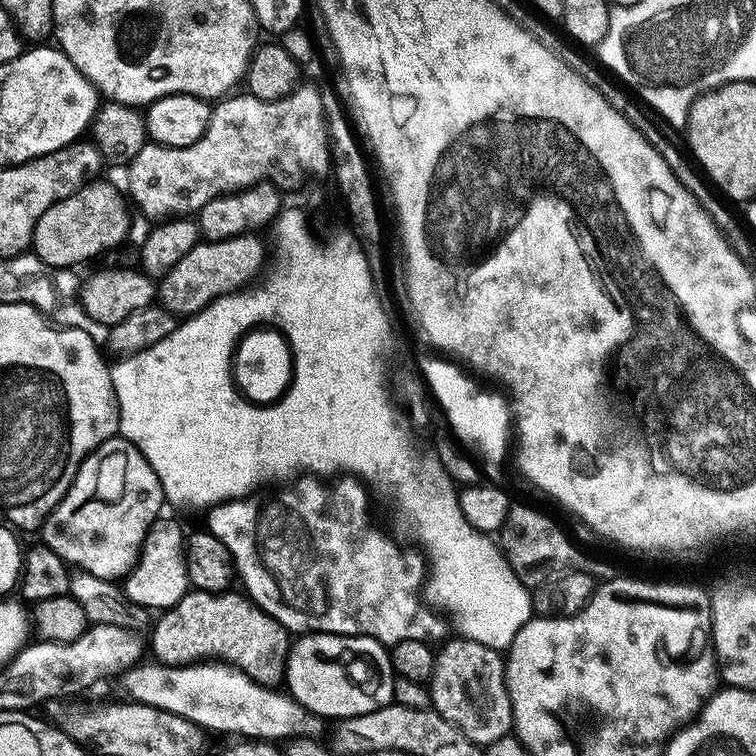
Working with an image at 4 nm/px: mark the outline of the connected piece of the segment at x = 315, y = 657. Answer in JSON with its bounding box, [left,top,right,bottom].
[286,632,393,718]

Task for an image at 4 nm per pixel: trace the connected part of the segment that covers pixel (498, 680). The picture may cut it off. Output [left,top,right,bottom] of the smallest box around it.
[430,640,513,746]

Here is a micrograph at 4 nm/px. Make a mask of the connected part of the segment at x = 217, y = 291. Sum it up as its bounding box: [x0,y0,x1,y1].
[158,235,262,318]

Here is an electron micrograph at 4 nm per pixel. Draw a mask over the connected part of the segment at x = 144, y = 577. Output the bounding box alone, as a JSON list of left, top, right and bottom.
[122,514,190,610]

